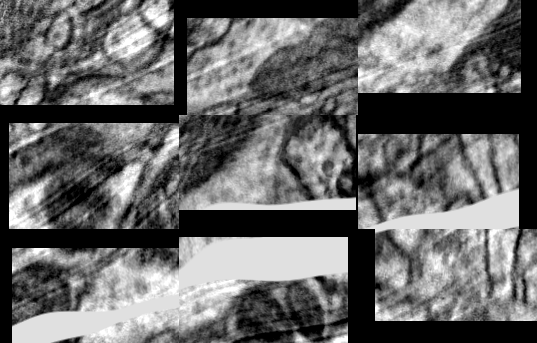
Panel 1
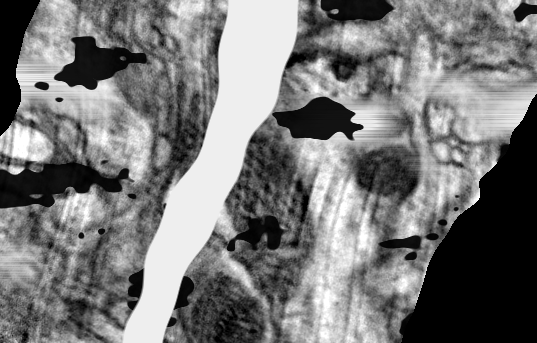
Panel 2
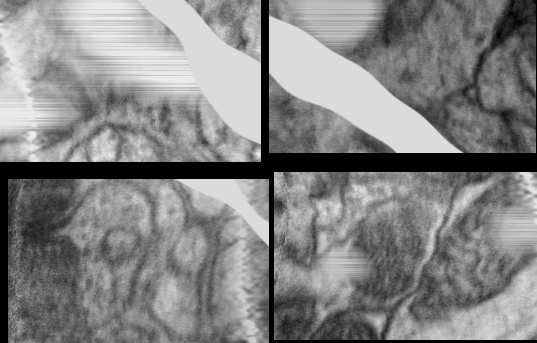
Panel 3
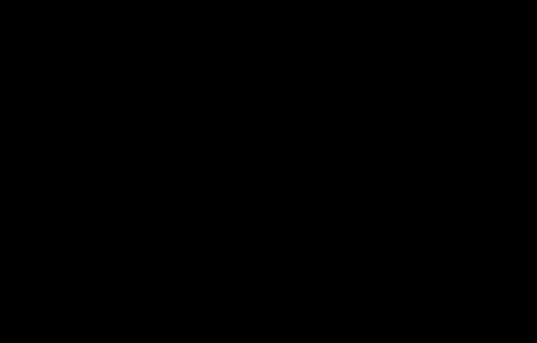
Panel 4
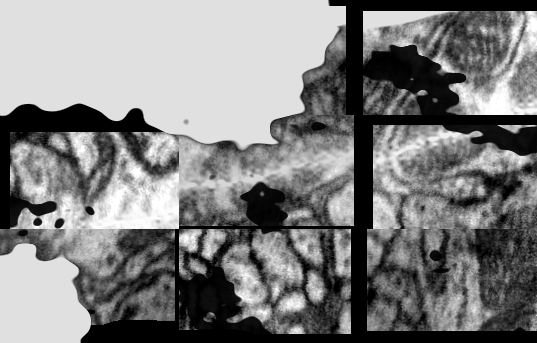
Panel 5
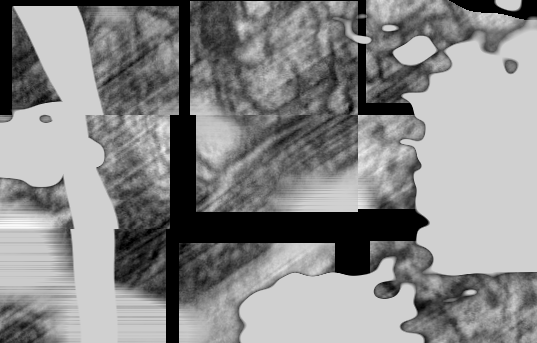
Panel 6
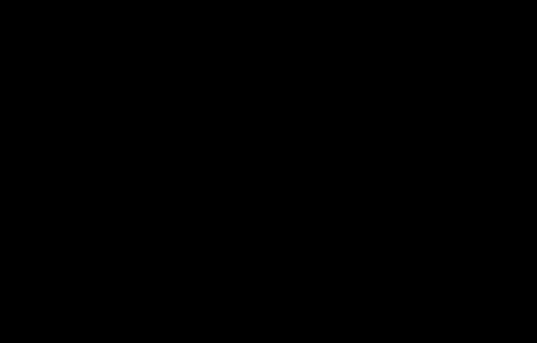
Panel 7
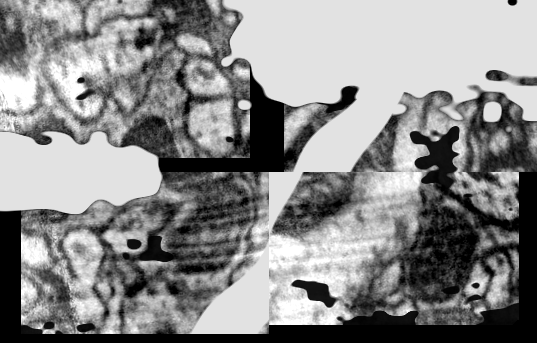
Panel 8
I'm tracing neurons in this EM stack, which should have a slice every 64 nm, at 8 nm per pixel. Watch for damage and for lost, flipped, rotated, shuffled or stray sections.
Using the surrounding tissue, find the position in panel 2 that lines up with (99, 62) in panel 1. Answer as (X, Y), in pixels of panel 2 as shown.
(78, 247)

